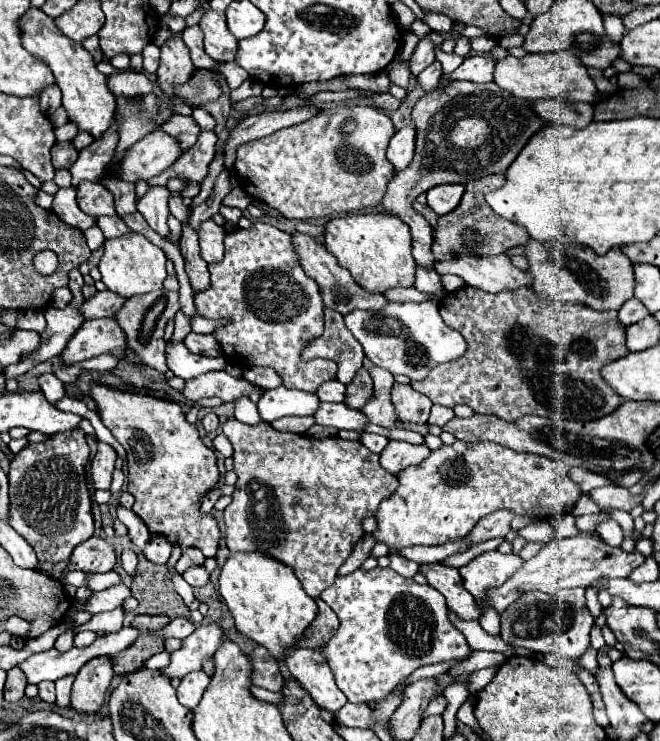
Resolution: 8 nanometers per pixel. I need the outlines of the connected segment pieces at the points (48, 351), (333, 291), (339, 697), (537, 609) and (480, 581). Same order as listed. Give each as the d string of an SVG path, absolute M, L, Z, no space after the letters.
M79 267L71 269L69 271L69 289L73 293L73 301L65 309L51 307L45 313L47 329L45 329L45 333L41 333L41 345L37 347L37 351L33 351L33 357L25 357L25 361L19 361L17 365L5 367L5 371L3 371L5 379L15 379L21 373L27 373L29 369L33 369L37 363L43 363L51 357L57 357L65 349L67 341L73 337L73 333L85 321L85 319L81 319L81 313L77 313L77 307L83 303L83 295L81 295L83 285L85 285L85 281L83 281Z
M295 231L291 237L293 237L295 253L299 255L299 265L303 265L307 277L313 279L319 285L319 291L321 291L325 307L335 309L335 311L339 311L339 313L345 315L345 313L349 313L353 309L373 309L375 311L375 309L381 309L387 303L387 299L381 293L369 293L365 289L361 289L353 281L353 277L349 275L349 271L343 269L337 263L337 259L327 251L327 247L325 247L323 241L315 239L315 237L307 235L307 233L299 233L299 231Z
M323 645L313 649L293 649L285 659L295 681L311 695L311 699L327 711L337 711L347 703L347 697L335 685L333 673L321 653Z
M563 589L555 595L529 591L523 593L505 613L501 613L501 639L513 647L525 647L533 653L555 653L573 661L589 647L589 633L593 627L593 617L585 605L585 589Z
M489 551L477 555L467 565L459 567L463 587L473 595L473 599L483 599L489 589L503 585L519 567L523 565L523 559L513 553L499 553Z

